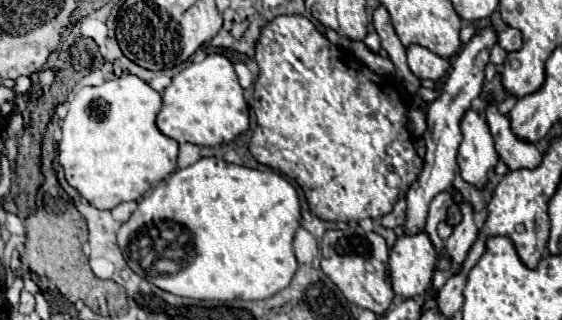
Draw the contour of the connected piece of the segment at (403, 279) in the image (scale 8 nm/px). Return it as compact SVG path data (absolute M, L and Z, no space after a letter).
M426 231L416 235L400 233L390 249L392 287L398 297L422 297L432 283L436 249Z

